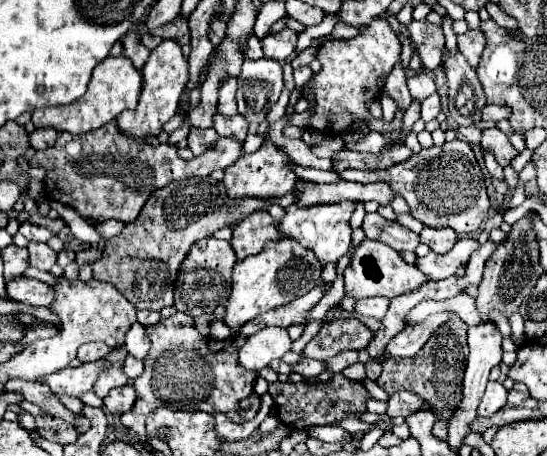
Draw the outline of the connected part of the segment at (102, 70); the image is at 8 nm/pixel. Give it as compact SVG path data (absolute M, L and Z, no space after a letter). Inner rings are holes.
M106 57L94 71L92 79L88 83L88 91L84 97L70 105L58 105L50 109L36 109L32 113L32 123L36 129L42 127L52 127L58 133L68 131L70 135L84 135L88 131L94 131L110 121L114 121L124 109L136 109L138 95L142 89L142 75L132 67L132 61L128 57Z

